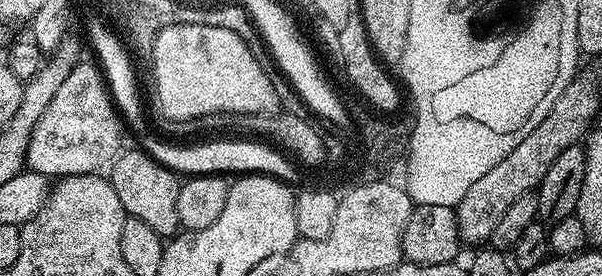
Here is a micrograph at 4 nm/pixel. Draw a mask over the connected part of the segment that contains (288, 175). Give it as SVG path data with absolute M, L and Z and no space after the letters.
M152 137L149 143L146 144L148 154L162 166L169 167L171 171L177 173L185 171L183 173L185 176L207 175L211 171L216 173L240 171L236 173L263 173L289 185L295 184L295 169L283 159L285 156L275 146L269 145L267 142L254 141L258 143L251 143L250 140L252 139L248 137L216 137L211 140L213 143L200 143L204 141L196 141L192 143L196 143L193 147L182 145L178 151L160 151L160 144L162 144L163 140L160 137Z

